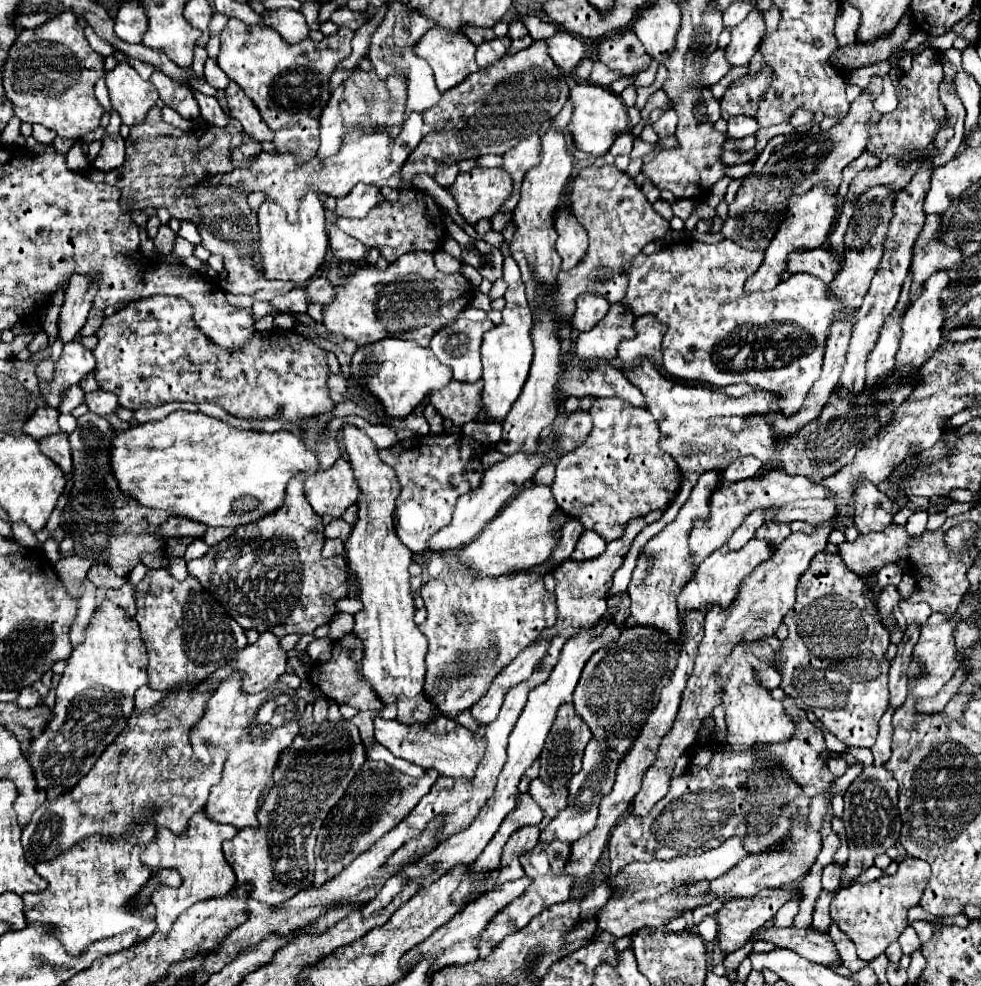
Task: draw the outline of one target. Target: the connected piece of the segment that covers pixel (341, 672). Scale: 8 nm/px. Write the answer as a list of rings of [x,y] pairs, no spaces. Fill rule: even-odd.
[[[352,633],[344,635],[342,639],[334,641],[334,649],[332,649],[332,657],[326,663],[318,663],[312,667],[310,671],[310,681],[314,685],[318,685],[318,689],[322,691],[322,695],[334,699],[338,703],[338,699],[342,699],[346,705],[356,707],[358,711],[380,711],[382,703],[378,701],[376,693],[370,691],[362,691],[362,677],[360,677],[360,659],[362,659],[362,643],[358,641],[358,637],[354,637]]]

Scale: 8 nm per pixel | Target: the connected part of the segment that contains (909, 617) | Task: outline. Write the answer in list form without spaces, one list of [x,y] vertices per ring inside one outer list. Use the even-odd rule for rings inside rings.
[[[907,599],[901,601],[900,609],[907,624],[917,623],[923,625],[932,614],[932,610],[926,602],[910,603]]]

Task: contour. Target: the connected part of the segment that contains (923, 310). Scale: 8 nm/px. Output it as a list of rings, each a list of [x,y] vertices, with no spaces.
[[[938,271],[932,273],[926,285],[922,287],[922,293],[912,301],[910,309],[904,313],[902,319],[902,339],[900,339],[900,349],[896,353],[896,373],[908,373],[910,369],[916,369],[918,365],[926,363],[934,351],[940,347],[940,327],[944,323],[944,311],[946,305],[942,305],[942,291],[950,285],[950,271]]]

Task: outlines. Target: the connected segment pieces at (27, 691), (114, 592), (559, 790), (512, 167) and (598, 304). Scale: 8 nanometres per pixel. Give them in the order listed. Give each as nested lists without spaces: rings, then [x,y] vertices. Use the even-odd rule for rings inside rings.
[[[24,687],[18,691],[18,697],[16,697],[16,705],[22,707],[22,709],[30,709],[30,707],[36,707],[40,703],[40,695],[34,687]]]
[[[126,581],[120,589],[98,589],[96,591],[96,599],[98,599],[98,605],[100,605],[100,599],[106,597],[114,605],[122,607],[128,615],[132,615],[136,611],[136,597],[134,597],[134,593],[136,593],[136,587],[130,581]]]
[[[540,777],[530,783],[530,791],[528,793],[544,809],[544,821],[538,825],[540,829],[544,829],[544,825],[554,815],[558,815],[558,811],[562,811],[568,805],[568,787],[564,785],[564,787],[556,787],[554,789],[550,783],[544,783]]]
[[[532,133],[530,137],[520,141],[514,149],[502,155],[500,169],[506,169],[506,173],[510,173],[514,189],[520,189],[524,171],[534,165],[534,159],[538,157],[538,149],[540,149],[540,137]]]
[[[584,293],[576,299],[576,313],[572,317],[572,327],[578,331],[592,329],[610,309],[610,303],[602,295]]]

